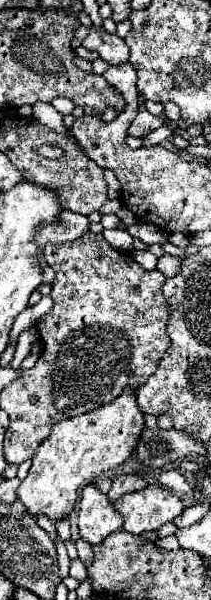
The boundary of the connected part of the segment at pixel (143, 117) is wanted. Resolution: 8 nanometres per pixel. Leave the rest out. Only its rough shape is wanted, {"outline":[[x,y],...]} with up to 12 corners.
{"outline":[[140,96],[138,114],[128,134],[142,138],[166,124],[150,114],[146,100]]}

